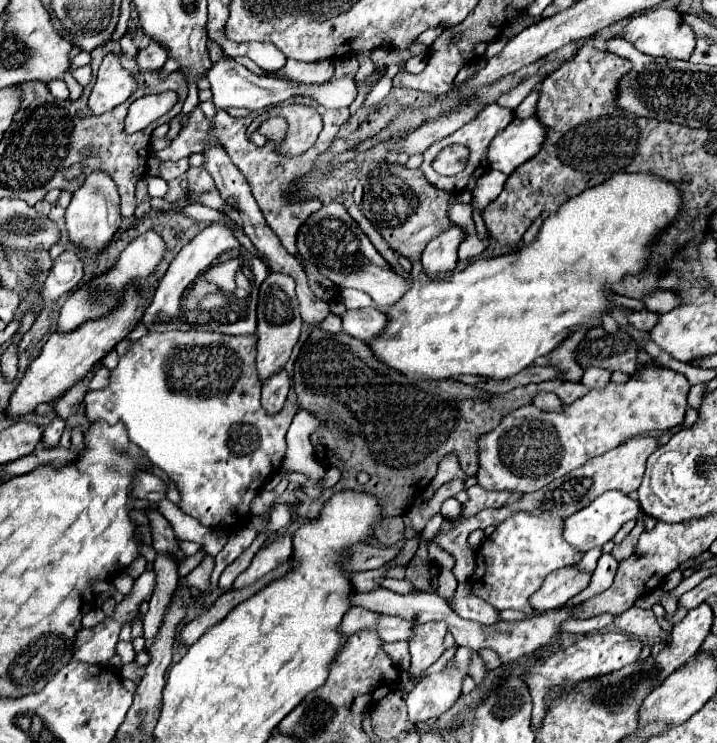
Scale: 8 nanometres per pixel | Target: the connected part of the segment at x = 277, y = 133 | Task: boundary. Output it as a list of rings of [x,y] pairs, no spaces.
[[[271,117],[261,124],[259,132],[266,137],[268,142],[274,143],[274,146],[279,145],[287,132],[287,121],[282,117]]]

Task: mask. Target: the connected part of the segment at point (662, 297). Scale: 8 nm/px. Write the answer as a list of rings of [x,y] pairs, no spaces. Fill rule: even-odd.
[[[655,290],[647,298],[643,298],[643,304],[651,312],[665,314],[665,312],[673,310],[679,304],[679,298],[671,290]]]

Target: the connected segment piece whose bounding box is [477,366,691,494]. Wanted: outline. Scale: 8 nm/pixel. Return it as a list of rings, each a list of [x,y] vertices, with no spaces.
[[[649,366],[629,382],[609,382],[601,392],[591,390],[559,412],[545,412],[535,404],[525,404],[507,414],[497,428],[477,438],[477,484],[485,490],[535,492],[553,478],[569,474],[587,460],[617,448],[633,436],[683,424],[689,388],[683,374],[661,366]]]

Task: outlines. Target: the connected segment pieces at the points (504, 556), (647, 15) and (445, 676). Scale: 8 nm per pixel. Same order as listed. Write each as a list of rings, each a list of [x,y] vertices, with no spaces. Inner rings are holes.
[[[517,512],[499,524],[477,550],[477,566],[471,580],[473,592],[499,610],[515,608],[533,612],[533,608],[529,608],[529,596],[537,592],[545,576],[557,568],[577,564],[581,556],[583,552],[573,552],[573,548],[561,540],[561,518],[541,520],[541,516]]]
[[[649,8],[639,12],[623,28],[623,38],[649,56],[663,56],[663,58],[677,58],[677,60],[687,60],[695,48],[695,34],[691,26],[683,22],[681,14],[671,12],[669,8]]]
[[[457,648],[455,666],[451,670],[423,678],[413,688],[413,692],[407,694],[411,724],[437,718],[457,702],[457,698],[461,696],[461,682],[467,676],[471,654],[473,652],[469,648]]]

